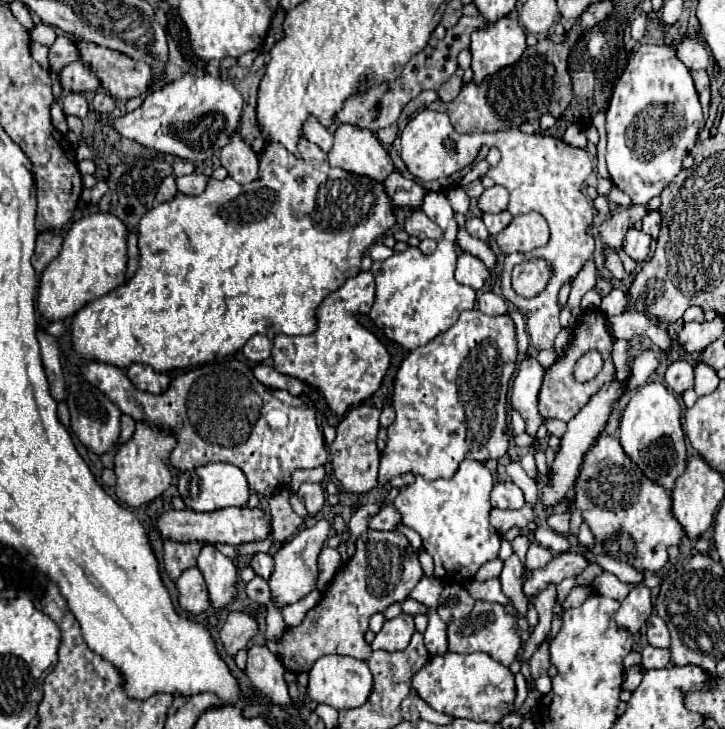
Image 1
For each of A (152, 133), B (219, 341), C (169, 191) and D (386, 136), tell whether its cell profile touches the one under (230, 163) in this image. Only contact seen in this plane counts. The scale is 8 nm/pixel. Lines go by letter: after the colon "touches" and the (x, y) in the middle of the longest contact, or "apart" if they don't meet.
A: touches (227, 142)
B: touches (249, 182)
C: apart
D: apart

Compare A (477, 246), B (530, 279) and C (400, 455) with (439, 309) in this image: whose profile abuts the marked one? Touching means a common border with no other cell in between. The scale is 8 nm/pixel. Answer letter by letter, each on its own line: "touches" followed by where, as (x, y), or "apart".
A: touches (455, 240)
B: apart
C: touches (443, 332)

